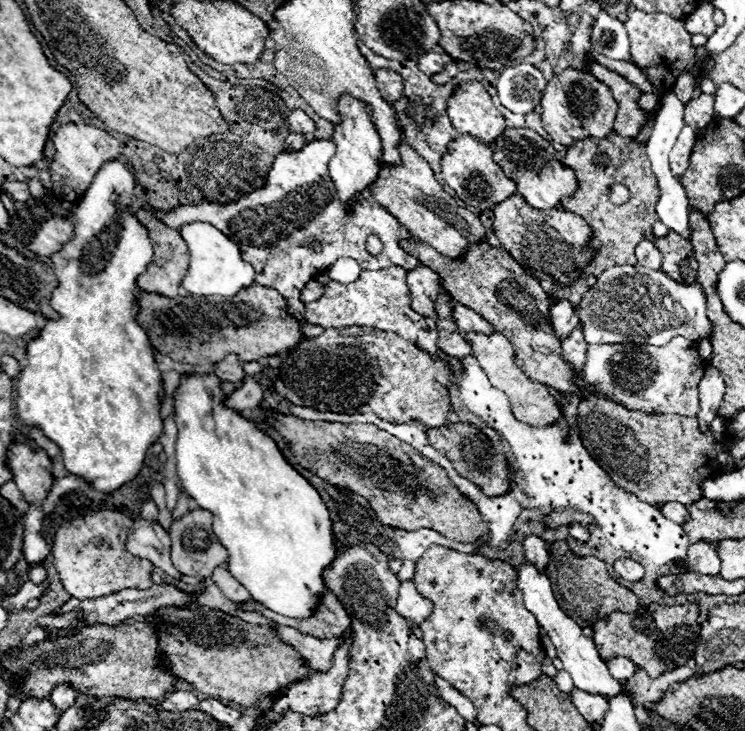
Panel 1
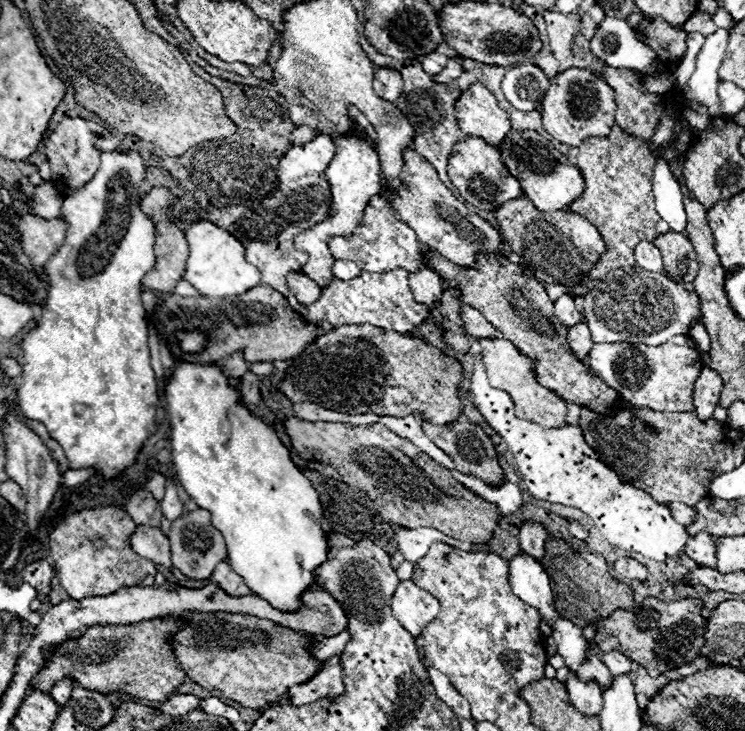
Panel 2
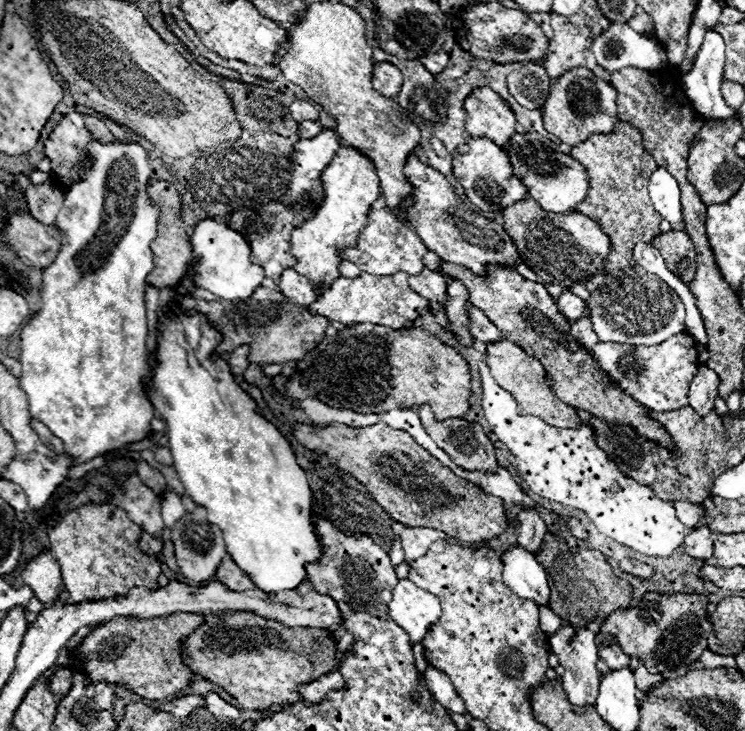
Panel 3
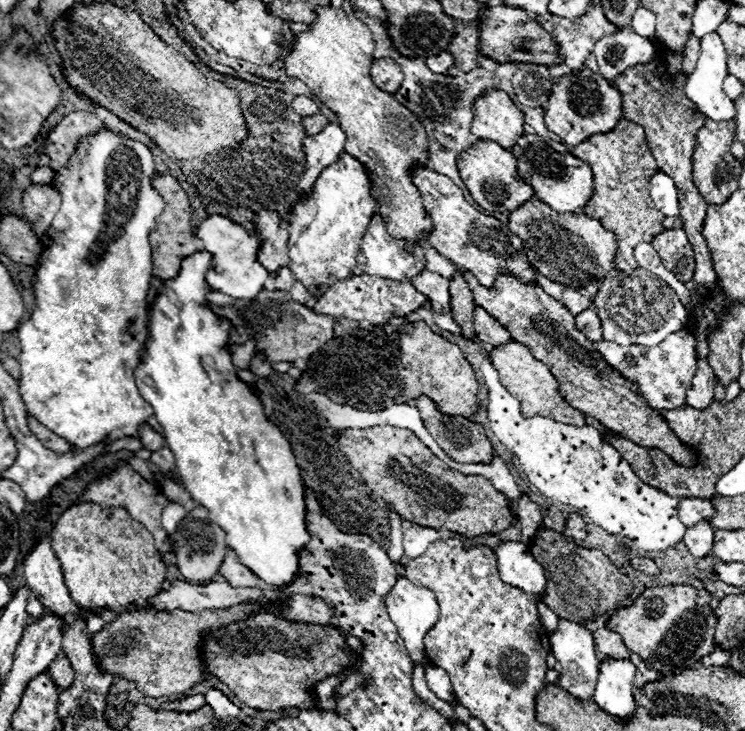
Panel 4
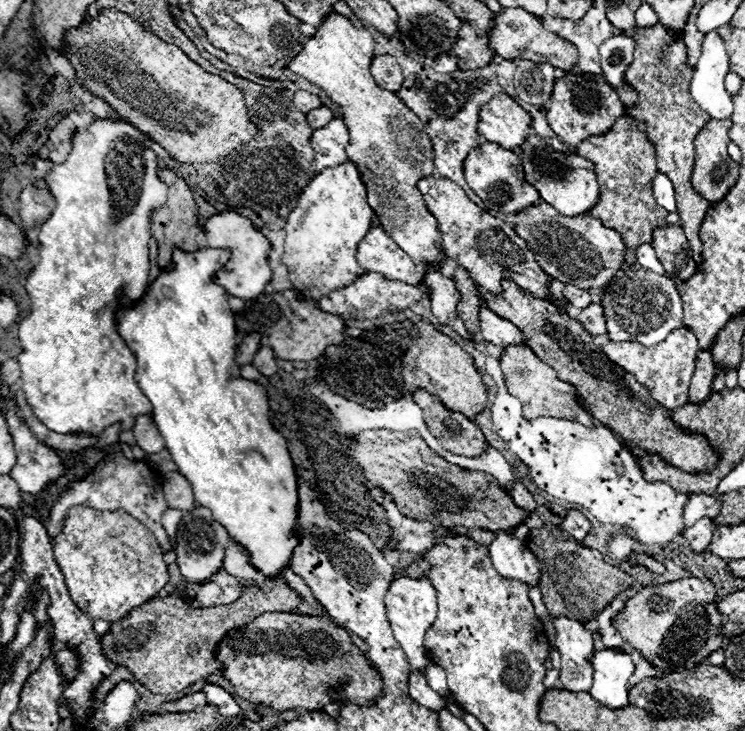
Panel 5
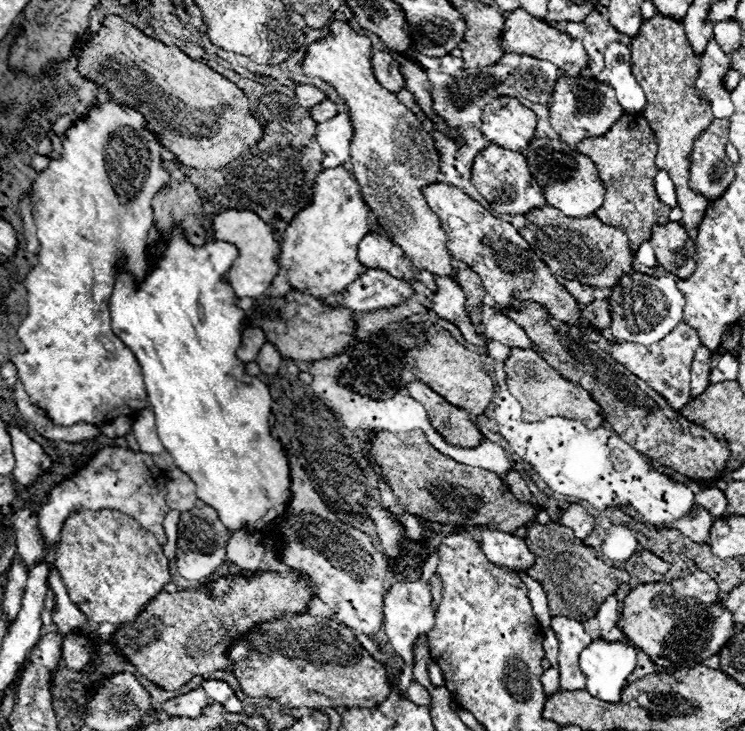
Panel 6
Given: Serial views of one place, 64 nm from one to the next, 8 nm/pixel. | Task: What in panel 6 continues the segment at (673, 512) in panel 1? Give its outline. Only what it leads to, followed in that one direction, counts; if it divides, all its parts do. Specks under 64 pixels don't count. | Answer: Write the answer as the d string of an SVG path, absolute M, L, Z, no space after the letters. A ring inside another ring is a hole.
M706 488L706 490L702 490L702 492L698 494L696 504L704 506L714 518L722 516L722 514L726 512L726 506L728 506L726 496L724 496L724 492L722 492L720 488Z

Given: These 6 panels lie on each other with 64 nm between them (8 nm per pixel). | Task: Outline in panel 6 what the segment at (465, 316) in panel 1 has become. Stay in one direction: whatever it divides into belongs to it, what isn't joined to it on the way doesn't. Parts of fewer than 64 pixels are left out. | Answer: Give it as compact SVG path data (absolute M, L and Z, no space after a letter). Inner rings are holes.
M484 304L482 310L484 310L482 326L484 326L484 336L488 340L496 340L510 348L522 348L522 350L528 350L534 346L526 336L526 332L512 318L502 314L498 308Z

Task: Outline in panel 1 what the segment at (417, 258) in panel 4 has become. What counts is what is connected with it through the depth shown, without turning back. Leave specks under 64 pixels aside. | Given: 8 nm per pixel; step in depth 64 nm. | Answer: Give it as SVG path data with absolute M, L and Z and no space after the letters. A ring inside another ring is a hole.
M312 140L302 150L282 152L270 168L266 186L254 190L250 196L242 196L238 202L178 206L172 212L156 210L156 216L170 228L180 228L196 220L220 228L242 248L242 258L254 264L258 284L278 290L288 304L288 312L304 324L304 304L298 298L302 286L312 280L318 270L328 268L338 258L354 258L360 262L362 270L382 270L388 266L414 270L420 266L420 260L400 248L402 240L414 240L414 236L378 204L368 190L356 194L351 210L338 202L334 184L328 176L328 162L332 156L332 140ZM372 234L382 240L382 252L376 256L366 250L366 240ZM306 238L316 238L322 244L322 252L304 248L302 244Z

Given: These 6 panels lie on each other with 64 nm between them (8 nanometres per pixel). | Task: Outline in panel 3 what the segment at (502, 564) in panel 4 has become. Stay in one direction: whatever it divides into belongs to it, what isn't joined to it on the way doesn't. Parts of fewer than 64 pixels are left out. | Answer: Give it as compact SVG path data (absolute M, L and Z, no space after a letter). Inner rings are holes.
M508 548L502 556L502 580L510 586L518 596L532 598L540 606L548 606L550 588L548 588L548 574L542 564L536 562L536 556L526 548Z

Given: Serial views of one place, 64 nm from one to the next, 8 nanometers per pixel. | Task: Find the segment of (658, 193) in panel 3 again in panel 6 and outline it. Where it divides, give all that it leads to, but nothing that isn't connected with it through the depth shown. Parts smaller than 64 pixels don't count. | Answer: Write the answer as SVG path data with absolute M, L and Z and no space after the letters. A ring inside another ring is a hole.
M660 170L660 172L654 176L654 186L656 186L658 198L660 198L664 204L670 204L670 208L674 208L674 206L676 206L676 190L674 190L674 182L670 180L670 176L668 176L666 170Z

